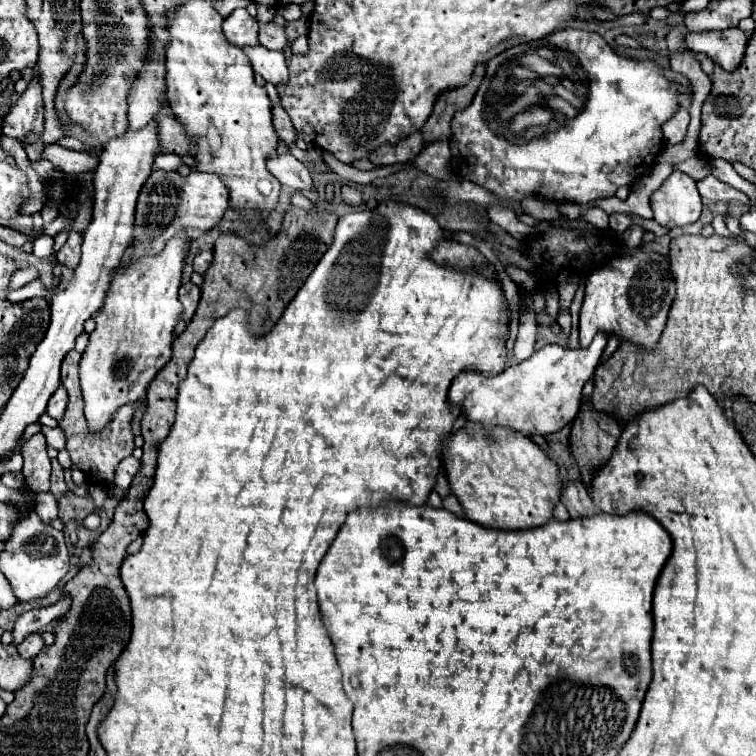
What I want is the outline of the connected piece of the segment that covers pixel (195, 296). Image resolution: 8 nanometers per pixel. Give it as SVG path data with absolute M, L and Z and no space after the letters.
M191 281L181 285L179 301L183 303L183 313L181 313L181 319L179 319L177 327L175 327L175 335L179 335L185 329L185 325L191 321L191 317L195 315L197 305L199 305L199 299L201 299L201 289L197 285L193 285Z

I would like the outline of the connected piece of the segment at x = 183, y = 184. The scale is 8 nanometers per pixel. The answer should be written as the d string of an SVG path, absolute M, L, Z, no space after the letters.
M155 171L143 185L143 191L137 199L137 211L135 211L135 251L131 257L141 255L155 255L163 249L167 239L171 239L177 229L183 231L207 231L215 227L225 209L229 207L229 189L215 173L203 173L203 171L191 171L187 177L181 177L179 173L165 173Z

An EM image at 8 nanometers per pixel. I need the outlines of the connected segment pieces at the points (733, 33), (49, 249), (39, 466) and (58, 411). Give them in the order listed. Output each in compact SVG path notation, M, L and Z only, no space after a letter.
M737 27L725 31L691 31L685 37L691 51L709 55L725 71L735 71L741 65L747 41L747 35Z
M42 234L33 242L33 254L40 258L49 257L53 255L54 238Z
M43 433L33 435L20 450L23 455L23 475L31 491L49 491L49 457Z
M63 385L57 387L57 391L51 395L49 399L49 405L47 405L47 415L51 415L53 419L61 419L63 413L65 413L65 407L67 407L67 391Z

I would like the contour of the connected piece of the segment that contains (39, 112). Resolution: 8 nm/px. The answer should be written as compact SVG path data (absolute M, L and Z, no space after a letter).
M35 75L27 89L21 93L19 101L3 119L3 133L17 139L25 141L25 135L37 133L41 135L43 131L43 97L41 97L41 83L39 77Z

